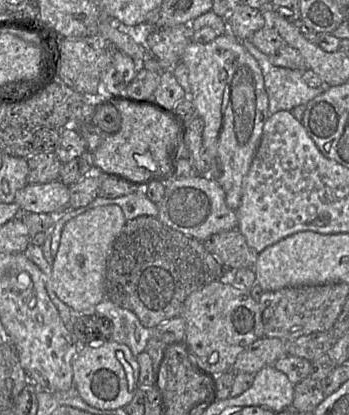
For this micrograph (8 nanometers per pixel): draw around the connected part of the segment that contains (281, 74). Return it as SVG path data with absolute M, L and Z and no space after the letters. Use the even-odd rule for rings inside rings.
M239 40L242 42L246 50L256 59L261 69L264 87L268 95L268 111L273 115L279 111L291 111L299 105L306 105L309 101L314 99L326 90L326 86L319 86L317 88L310 87L303 79L302 70L292 70L273 65L269 57L257 49L250 40Z

